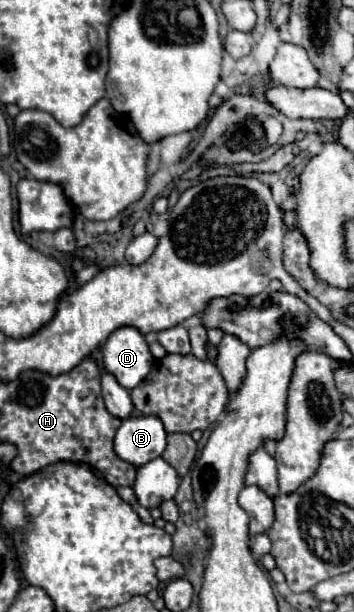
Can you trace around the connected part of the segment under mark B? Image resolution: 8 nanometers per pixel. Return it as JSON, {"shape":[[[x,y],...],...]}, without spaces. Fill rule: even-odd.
{"shape":[[[130,417],[124,419],[114,437],[116,455],[134,465],[142,467],[148,461],[162,455],[166,447],[166,431],[158,417]]]}

